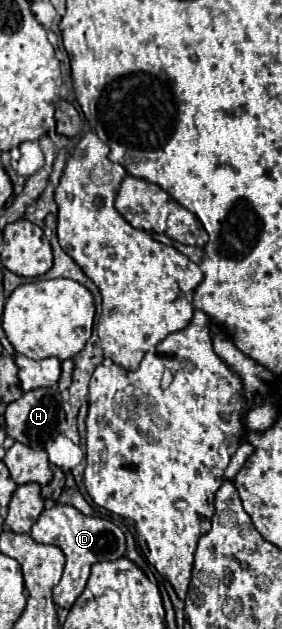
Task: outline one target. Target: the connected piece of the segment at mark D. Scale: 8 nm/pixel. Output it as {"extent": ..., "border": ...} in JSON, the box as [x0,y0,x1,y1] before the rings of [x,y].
{"extent":[29,504,125,608],"border":[[[55,504],[53,508],[43,510],[37,522],[33,524],[29,536],[41,544],[55,544],[65,552],[67,562],[65,562],[63,578],[53,588],[53,600],[61,608],[71,608],[73,602],[79,598],[79,594],[83,592],[87,584],[91,564],[101,562],[101,560],[117,560],[125,554],[125,536],[113,522],[105,518],[85,516],[69,504]]]}

